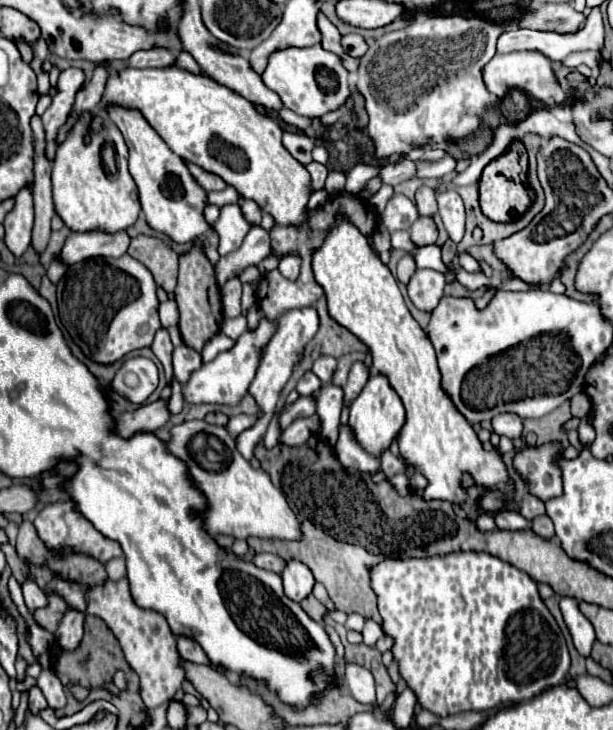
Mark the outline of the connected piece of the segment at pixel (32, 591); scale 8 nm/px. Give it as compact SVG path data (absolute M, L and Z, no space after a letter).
M26 580L22 584L22 592L24 592L24 600L26 600L26 606L28 610L36 610L36 608L46 608L48 606L48 596L38 588L36 582L30 582Z

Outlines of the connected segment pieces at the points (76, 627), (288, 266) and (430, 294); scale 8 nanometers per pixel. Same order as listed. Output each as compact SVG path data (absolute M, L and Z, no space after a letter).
M78 610L66 612L58 630L54 632L56 644L66 652L74 652L80 646L82 636L84 636L84 614L80 614Z
M284 256L280 260L280 266L278 270L288 278L288 280L296 280L298 278L298 272L300 272L300 258L298 256Z
M422 268L416 270L414 276L408 282L408 296L412 300L412 304L418 310L424 312L432 312L432 308L436 308L436 304L440 302L440 298L444 296L444 274L430 270L430 268Z

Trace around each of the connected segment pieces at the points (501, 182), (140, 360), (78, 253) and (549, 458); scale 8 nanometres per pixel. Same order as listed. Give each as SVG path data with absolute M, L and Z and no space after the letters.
M514 142L508 152L492 160L480 178L480 208L484 216L494 222L512 222L516 216L522 216L532 206L536 194L528 188L528 154L522 142Z
M144 356L126 358L110 382L112 390L132 404L144 404L158 386L158 368Z
M74 232L66 238L64 246L60 248L58 260L66 266L76 264L86 258L96 256L112 256L118 258L126 254L131 238L126 232L104 234L104 232Z
M550 442L540 448L526 448L514 458L514 468L526 480L530 494L544 502L562 494L560 468L556 466L556 458L560 454L562 450L558 444Z

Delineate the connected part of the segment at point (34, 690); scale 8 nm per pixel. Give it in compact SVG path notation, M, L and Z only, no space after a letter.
M32 686L30 690L28 690L28 696L30 696L30 712L32 714L38 714L40 710L44 710L48 704L46 704L46 700L44 700L44 694L40 692L40 688L38 686Z

